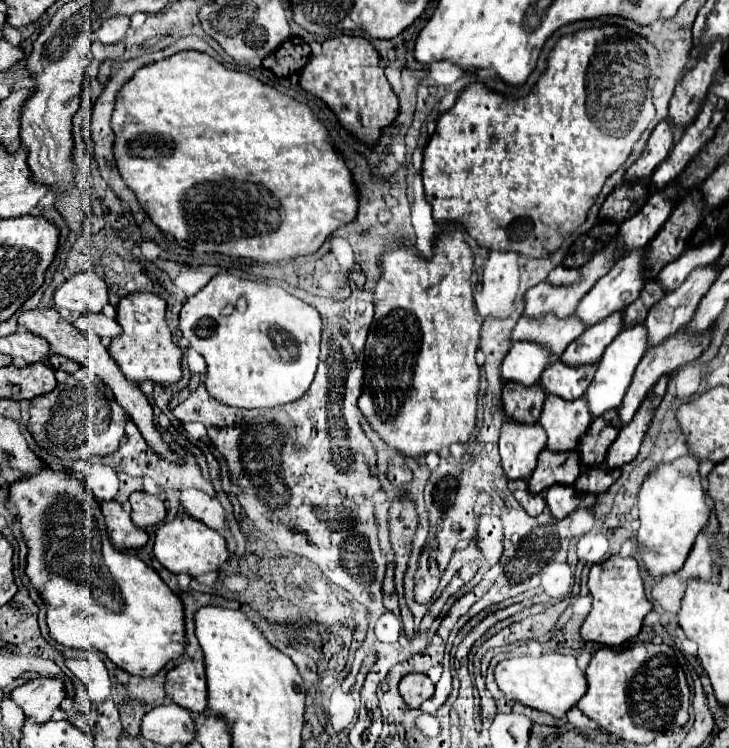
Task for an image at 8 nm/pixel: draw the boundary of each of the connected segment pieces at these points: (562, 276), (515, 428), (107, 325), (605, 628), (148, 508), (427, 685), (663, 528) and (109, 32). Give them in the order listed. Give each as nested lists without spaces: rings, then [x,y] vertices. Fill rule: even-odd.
[[[557,267],[557,269],[553,269],[553,271],[549,273],[547,281],[549,281],[549,283],[553,283],[553,285],[571,285],[571,283],[575,283],[579,277],[581,277],[581,275],[579,275],[579,271],[577,271],[577,269]]]
[[[505,419],[499,437],[499,453],[503,459],[503,469],[509,479],[527,479],[535,469],[537,455],[543,451],[547,435],[539,423],[519,423]]]
[[[83,313],[77,321],[75,327],[81,333],[97,335],[97,337],[115,337],[121,333],[121,327],[115,319],[107,319],[103,313]]]
[[[611,555],[607,561],[591,567],[587,585],[593,597],[593,609],[581,625],[581,637],[585,641],[603,643],[607,647],[617,647],[637,637],[645,615],[653,609],[651,601],[645,597],[637,561],[633,557],[623,559],[619,555]]]
[[[145,491],[133,493],[129,503],[131,503],[131,509],[133,509],[131,521],[141,529],[147,529],[147,527],[153,527],[153,525],[161,523],[167,515],[165,503],[159,501],[157,497],[151,497]]]
[[[409,673],[399,681],[399,693],[405,703],[413,709],[419,709],[425,699],[433,697],[433,683],[423,673]]]
[[[679,457],[673,463],[659,465],[657,471],[645,479],[639,491],[639,521],[641,527],[637,531],[639,557],[643,559],[649,575],[653,579],[661,579],[663,575],[677,573],[699,531],[707,525],[709,507],[705,505],[705,493],[701,485],[701,477],[697,471],[699,463],[695,457]]]
[[[113,15],[101,23],[101,27],[95,31],[95,35],[101,43],[117,43],[125,37],[127,29],[129,29],[129,17]]]

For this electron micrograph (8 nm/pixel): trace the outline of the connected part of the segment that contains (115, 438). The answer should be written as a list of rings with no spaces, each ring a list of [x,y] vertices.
[[[69,377],[67,383],[57,383],[57,387],[43,397],[35,397],[29,405],[29,421],[27,429],[33,435],[33,439],[47,449],[51,455],[59,459],[87,459],[89,455],[109,455],[119,449],[121,439],[125,437],[125,423],[127,415],[123,407],[115,401],[109,387],[97,387],[95,391],[87,391],[77,379]]]

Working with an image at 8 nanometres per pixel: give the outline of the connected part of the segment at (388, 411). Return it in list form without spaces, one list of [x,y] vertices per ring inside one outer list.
[[[455,225],[441,227],[439,239],[435,243],[435,255],[431,259],[423,259],[413,251],[409,251],[407,247],[399,247],[383,255],[381,267],[383,267],[383,277],[379,279],[375,289],[375,299],[377,299],[375,321],[371,325],[367,345],[365,345],[365,385],[363,385],[363,395],[359,397],[359,409],[363,411],[371,427],[381,435],[381,439],[389,447],[397,449],[403,457],[419,459],[429,451],[441,451],[443,447],[449,447],[453,443],[467,443],[475,429],[475,419],[477,419],[475,415],[477,415],[477,391],[479,391],[479,365],[475,363],[475,353],[477,353],[481,325],[475,319],[475,305],[473,305],[473,285],[471,285],[471,277],[475,271],[473,253],[463,239],[463,231]]]

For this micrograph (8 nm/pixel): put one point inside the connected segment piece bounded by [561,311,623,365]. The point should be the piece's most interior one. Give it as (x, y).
(589, 347)

